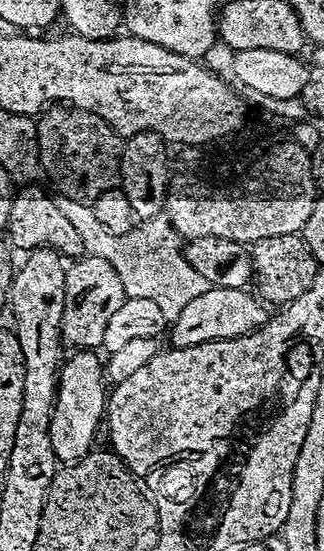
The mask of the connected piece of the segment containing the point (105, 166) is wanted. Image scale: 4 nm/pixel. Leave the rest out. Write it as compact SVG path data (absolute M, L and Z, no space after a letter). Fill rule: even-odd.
M53 104L36 123L40 169L49 173L50 180L61 189L64 197L92 204L100 194L118 185L123 138L100 116L68 104Z

